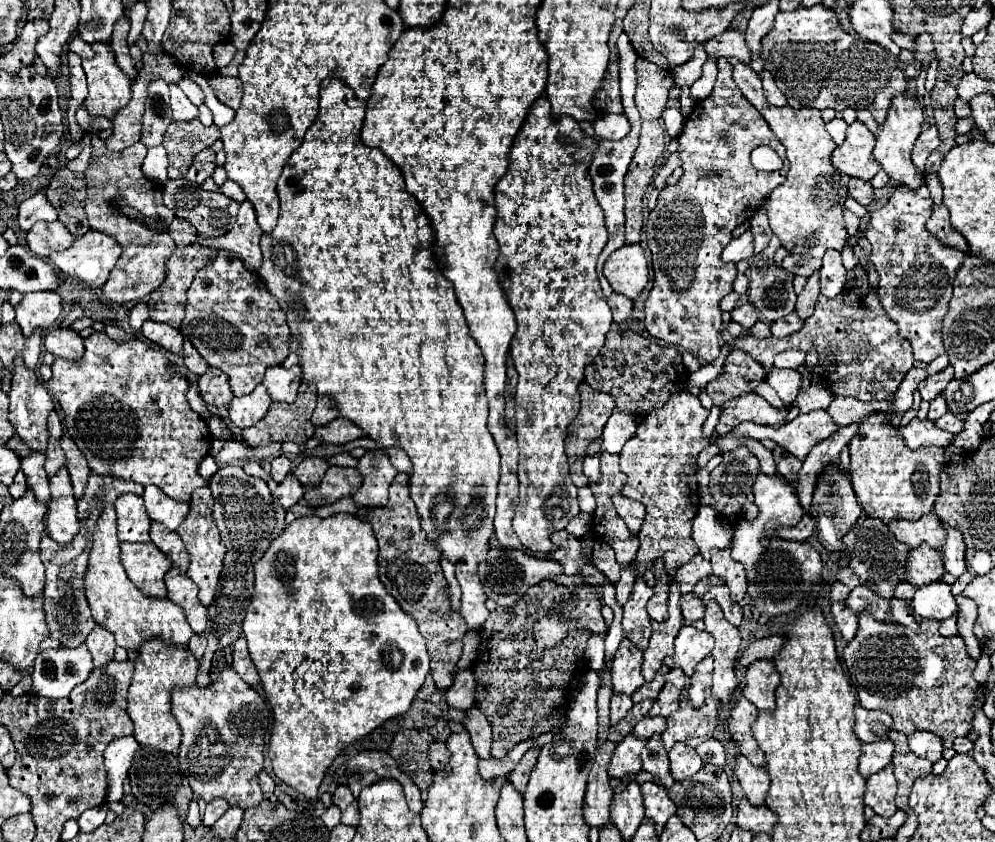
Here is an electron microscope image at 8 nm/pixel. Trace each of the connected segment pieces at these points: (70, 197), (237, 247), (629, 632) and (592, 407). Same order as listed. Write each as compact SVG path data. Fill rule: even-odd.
M62 167L54 173L46 187L46 197L58 211L58 221L74 237L80 237L90 229L84 213L86 183L82 177L82 173L72 173L68 167Z
M244 201L240 205L234 229L213 239L198 237L198 241L205 247L234 251L250 271L258 271L262 263L260 237L262 231L258 229L254 207L250 201Z
M640 575L636 577L636 585L630 593L630 599L624 605L624 617L622 617L622 629L626 637L640 649L644 651L648 647L648 639L652 633L650 627L650 617L646 613L646 603L652 597L652 587L646 585Z
M588 383L580 385L580 397L582 409L570 423L566 437L566 455L570 461L570 477L574 483L586 483L586 477L582 473L582 459L588 451L588 445L602 435L604 423L614 411L614 397L594 391Z

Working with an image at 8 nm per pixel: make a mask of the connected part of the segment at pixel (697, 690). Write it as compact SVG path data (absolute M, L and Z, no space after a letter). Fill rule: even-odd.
M708 655L696 665L696 673L690 679L690 687L688 687L690 703L694 707L702 707L702 703L710 695L710 687L712 687L712 657Z

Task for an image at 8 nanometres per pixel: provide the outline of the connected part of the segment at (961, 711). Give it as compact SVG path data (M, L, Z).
M864 611L864 613L860 615L860 627L858 627L856 639L852 639L852 643L848 643L848 647L844 649L844 655L842 655L842 657L844 657L844 663L846 663L846 667L848 667L850 679L852 679L852 683L856 685L858 701L860 701L860 705L862 705L864 709L882 709L882 711L886 711L886 713L892 717L892 729L894 729L894 731L900 731L900 733L906 733L906 735L910 735L910 733L914 733L914 731L918 731L918 729L922 729L922 731L932 731L932 733L936 733L936 735L944 741L944 747L952 747L952 743L954 743L956 737L968 735L968 731L970 731L970 719L972 719L972 717L970 717L968 705L972 703L974 691L976 691L976 687L978 687L978 683L976 683L974 677L972 677L972 671L974 671L974 667L976 667L976 661L968 655L966 645L964 645L964 639L962 639L960 635L948 639L948 637L942 637L942 635L940 635L940 631L938 631L938 621L934 621L934 619L918 619L918 621L922 623L922 625L920 625L920 633L916 633L916 631L904 627L904 625L884 625L884 623L876 621L868 611Z

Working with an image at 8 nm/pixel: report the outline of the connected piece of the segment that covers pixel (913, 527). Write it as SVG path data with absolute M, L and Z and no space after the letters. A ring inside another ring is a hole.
M928 513L920 517L918 521L908 521L908 519L898 519L888 523L888 529L894 533L896 539L910 547L918 547L920 543L928 543L936 549L940 549L946 543L946 529L942 521L934 515Z

